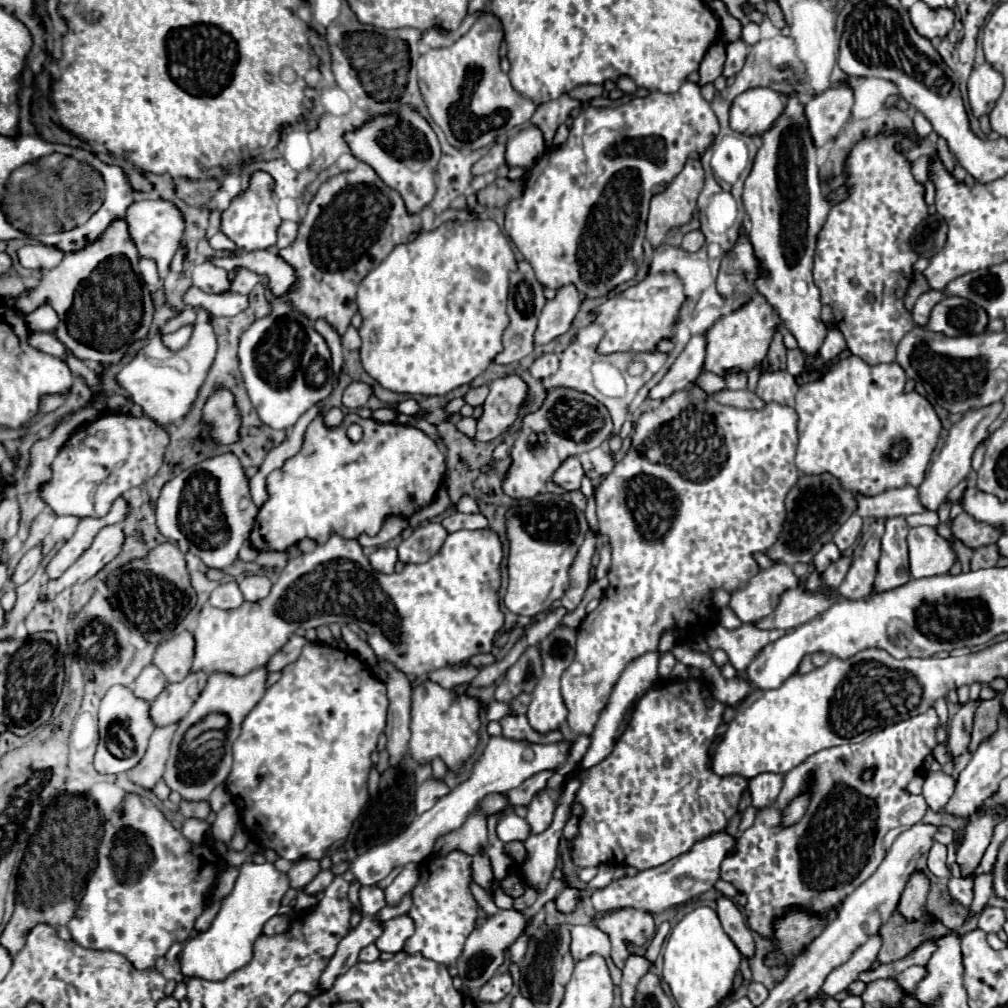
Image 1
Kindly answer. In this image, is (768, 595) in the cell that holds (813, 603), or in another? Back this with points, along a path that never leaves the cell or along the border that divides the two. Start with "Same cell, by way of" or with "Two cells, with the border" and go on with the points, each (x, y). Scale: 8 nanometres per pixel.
Two cells, with the border (753, 623), (771, 614), (772, 610), (778, 605), (780, 596), (786, 590), (801, 587)

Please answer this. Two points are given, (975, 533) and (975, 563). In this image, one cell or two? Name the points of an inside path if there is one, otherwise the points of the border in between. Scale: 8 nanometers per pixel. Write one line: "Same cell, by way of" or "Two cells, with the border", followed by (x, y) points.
Two cells, with the border (971, 552), (977, 550), (978, 548), (983, 548), (984, 546), (991, 546), (992, 544), (997, 544)

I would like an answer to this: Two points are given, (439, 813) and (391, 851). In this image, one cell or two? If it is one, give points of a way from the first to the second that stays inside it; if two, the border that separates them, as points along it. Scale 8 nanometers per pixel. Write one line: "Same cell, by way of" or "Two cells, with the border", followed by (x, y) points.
Same cell, by way of (419, 836)

